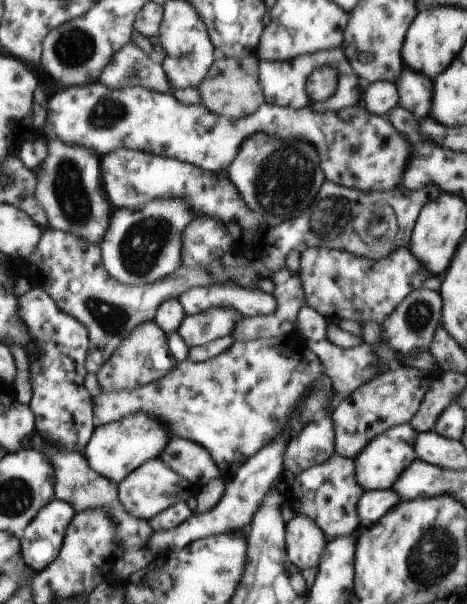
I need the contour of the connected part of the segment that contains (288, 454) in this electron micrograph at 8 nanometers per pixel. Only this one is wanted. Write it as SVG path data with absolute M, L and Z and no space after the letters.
M331 417L306 424L287 442L283 454L284 469L299 475L307 468L326 462L335 452L334 437Z

